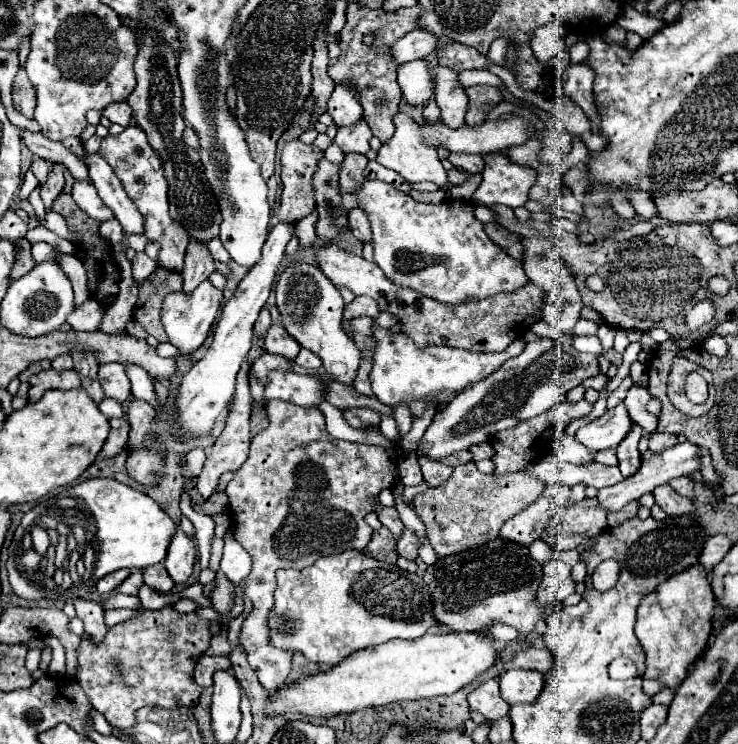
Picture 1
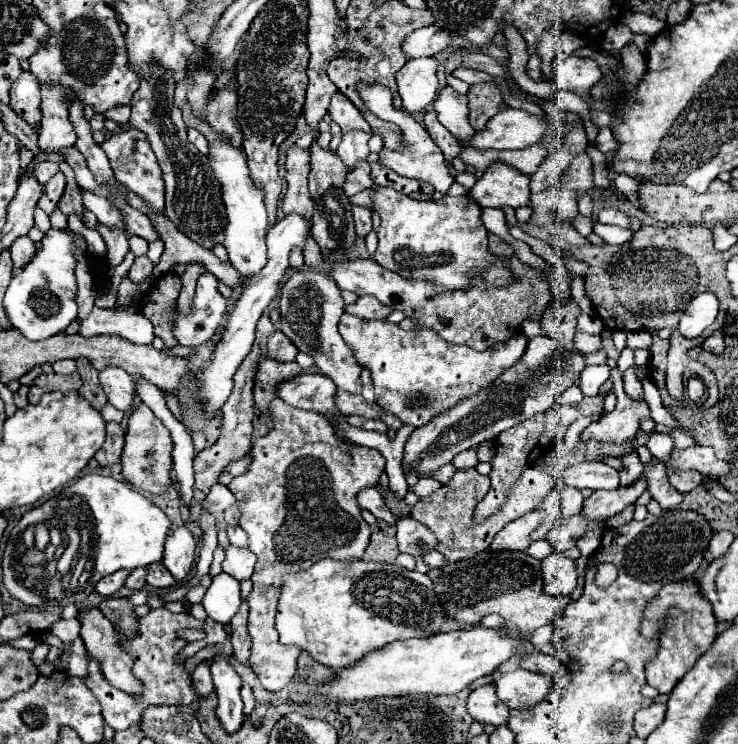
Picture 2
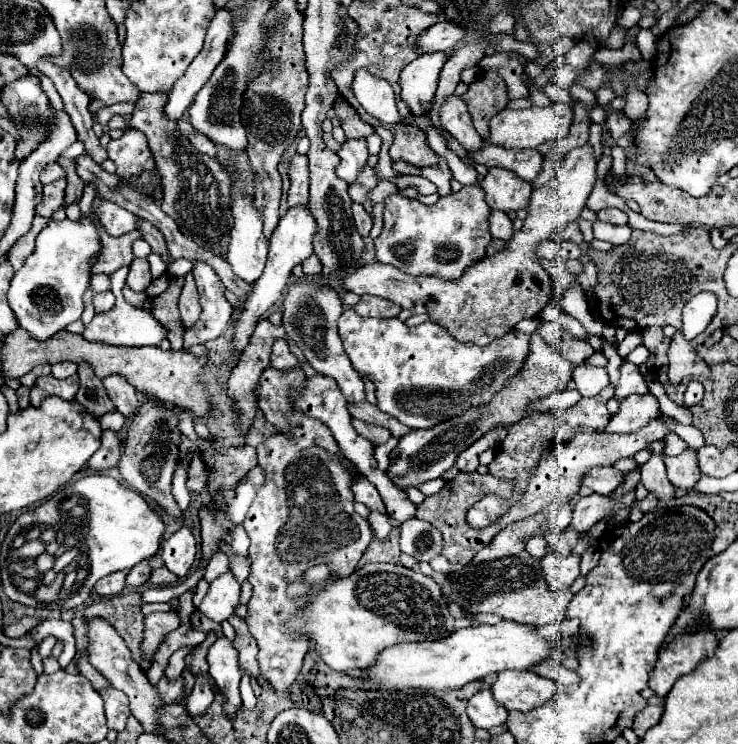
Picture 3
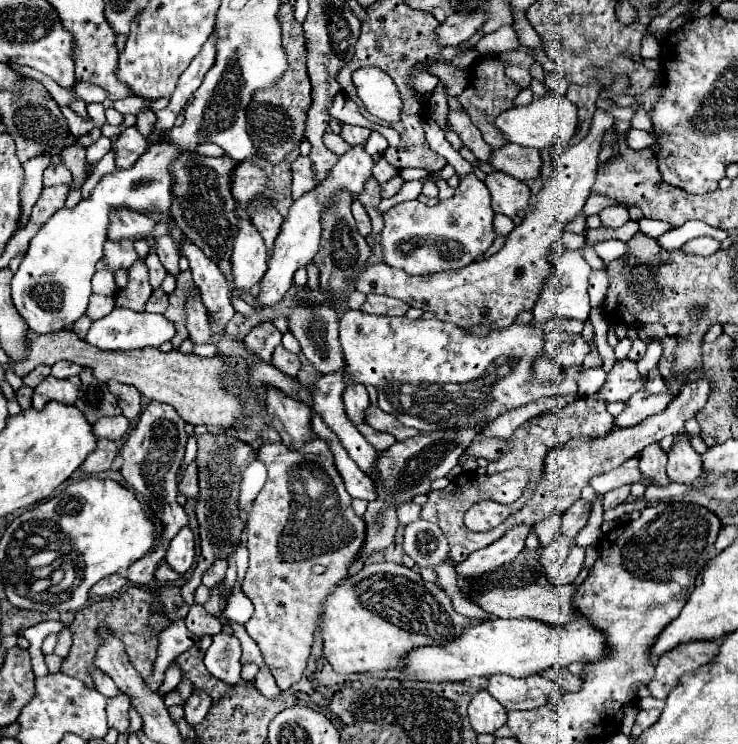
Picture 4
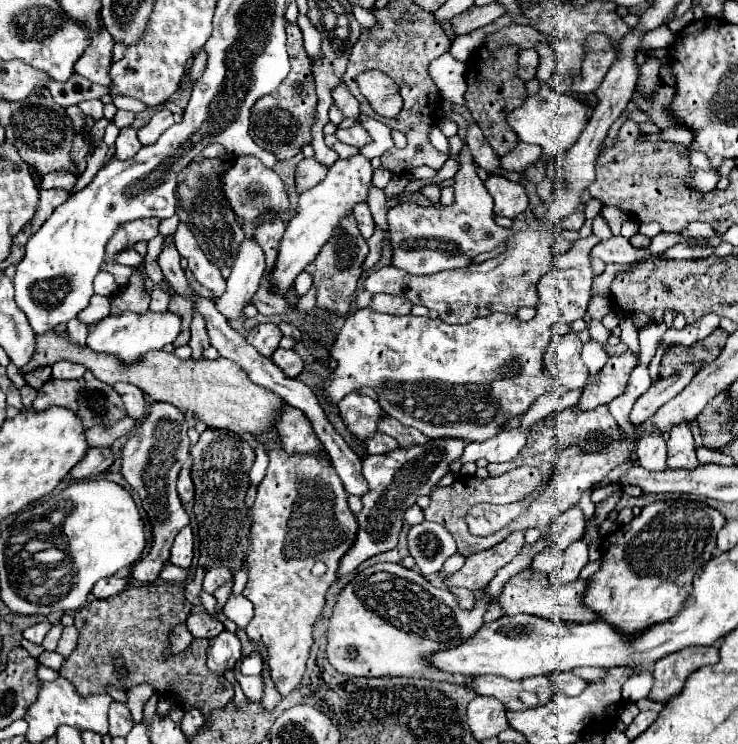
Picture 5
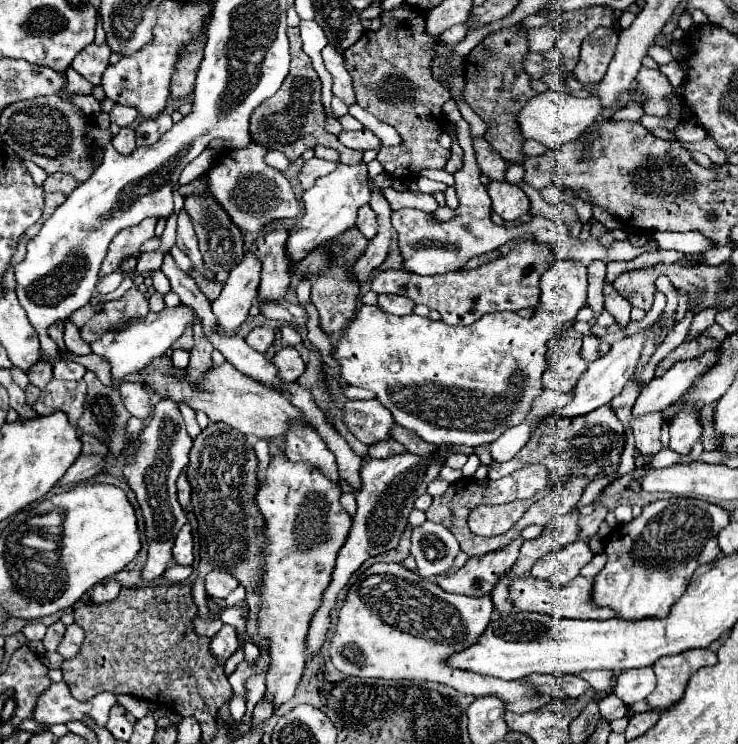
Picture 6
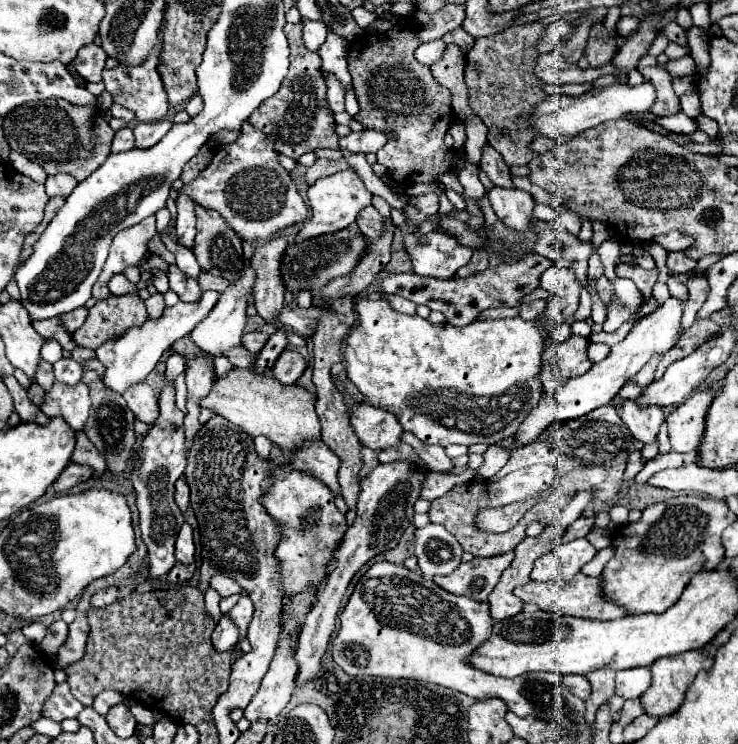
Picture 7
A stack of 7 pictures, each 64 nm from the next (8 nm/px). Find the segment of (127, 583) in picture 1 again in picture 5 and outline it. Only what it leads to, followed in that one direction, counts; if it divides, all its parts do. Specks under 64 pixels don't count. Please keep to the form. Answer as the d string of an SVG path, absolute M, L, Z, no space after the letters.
M154 402L146 420L132 432L122 450L122 476L140 496L152 526L152 548L148 556L132 568L132 578L144 584L158 580L164 562L168 562L170 558L170 548L178 530L188 524L188 514L184 512L176 492L178 472L190 456L190 438L186 430L188 426L184 414L176 406L166 402Z

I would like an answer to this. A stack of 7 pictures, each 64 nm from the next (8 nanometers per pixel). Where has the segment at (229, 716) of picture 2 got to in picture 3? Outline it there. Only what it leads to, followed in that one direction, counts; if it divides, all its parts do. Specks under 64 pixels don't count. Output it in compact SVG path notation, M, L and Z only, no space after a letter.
M226 636L216 638L216 642L208 650L206 662L210 666L208 672L216 680L218 688L222 692L226 692L226 698L228 698L226 714L228 716L236 714L236 708L242 706L240 692L238 692L242 670L240 670L240 664L238 664L238 650L234 648L232 640L228 640Z

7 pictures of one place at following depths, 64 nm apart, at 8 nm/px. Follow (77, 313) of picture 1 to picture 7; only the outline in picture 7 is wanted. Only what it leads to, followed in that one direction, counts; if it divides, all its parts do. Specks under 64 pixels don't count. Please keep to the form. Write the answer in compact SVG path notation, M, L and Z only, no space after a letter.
M208 290L208 292L202 292L200 300L196 300L196 302L178 302L176 306L166 308L164 314L158 320L146 320L144 326L140 326L136 330L130 330L130 334L122 334L120 338L108 340L106 346L96 348L96 358L104 366L102 382L116 394L124 394L130 386L134 386L138 382L144 382L144 378L158 364L162 352L168 346L172 346L176 340L184 338L192 330L192 326L196 326L196 322L204 320L210 314L210 310L216 306L220 296L222 296L220 292Z

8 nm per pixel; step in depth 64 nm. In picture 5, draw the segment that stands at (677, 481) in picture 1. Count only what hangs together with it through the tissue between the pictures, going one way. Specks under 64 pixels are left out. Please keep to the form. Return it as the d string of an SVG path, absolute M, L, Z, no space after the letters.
M692 422L676 424L668 440L668 468L696 468L696 450L692 436Z

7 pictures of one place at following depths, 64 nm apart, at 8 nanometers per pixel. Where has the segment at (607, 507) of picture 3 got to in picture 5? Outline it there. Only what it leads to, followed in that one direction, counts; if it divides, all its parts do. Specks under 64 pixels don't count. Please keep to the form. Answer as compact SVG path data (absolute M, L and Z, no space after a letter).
M574 506L572 510L566 510L564 514L560 514L550 530L548 530L548 546L556 546L556 548L566 548L572 542L580 540L586 528L586 518L580 512L578 506Z

